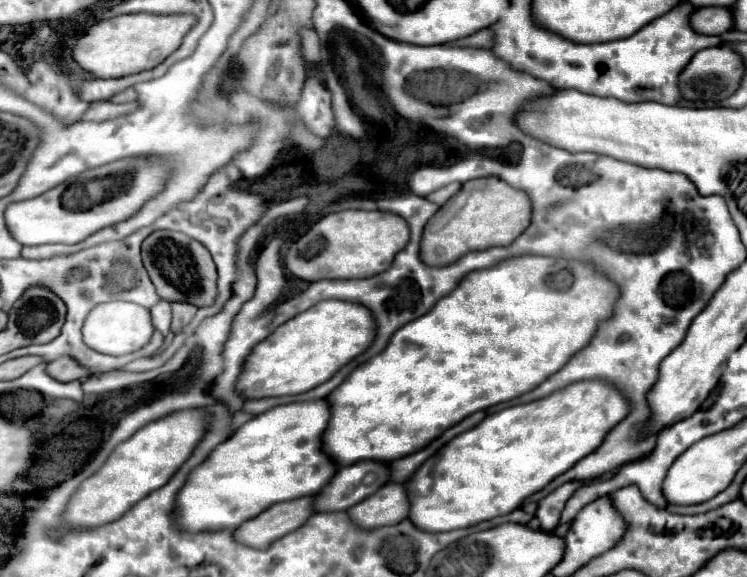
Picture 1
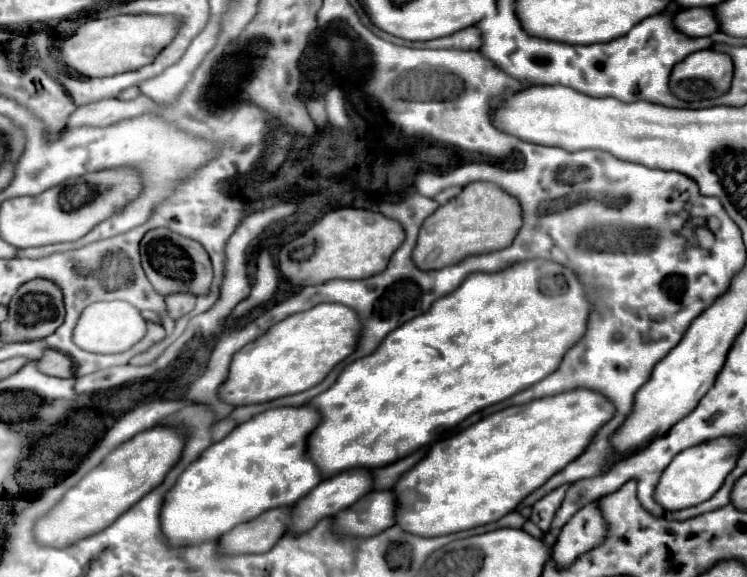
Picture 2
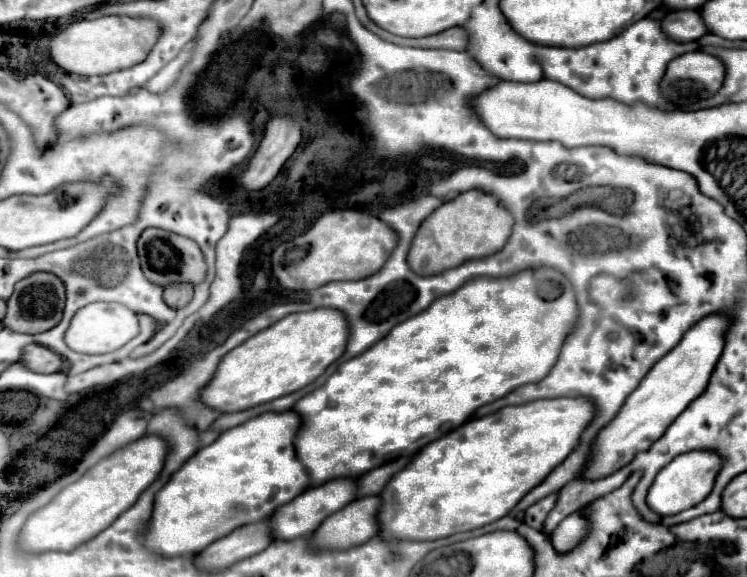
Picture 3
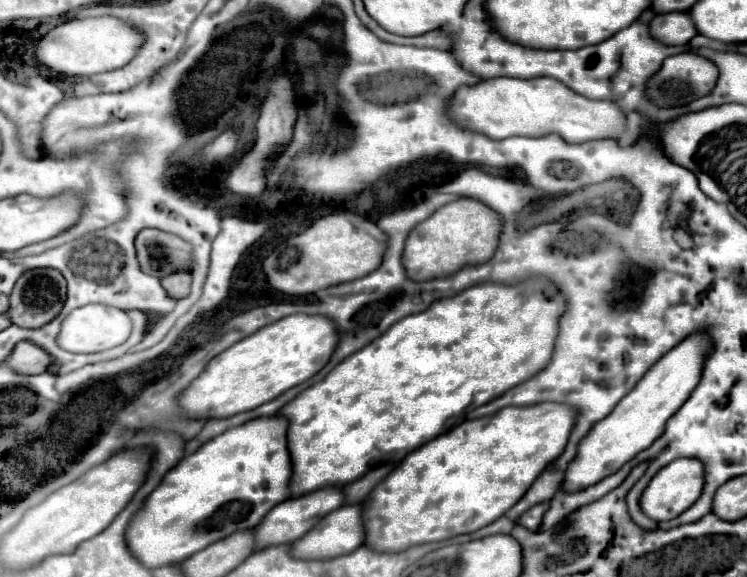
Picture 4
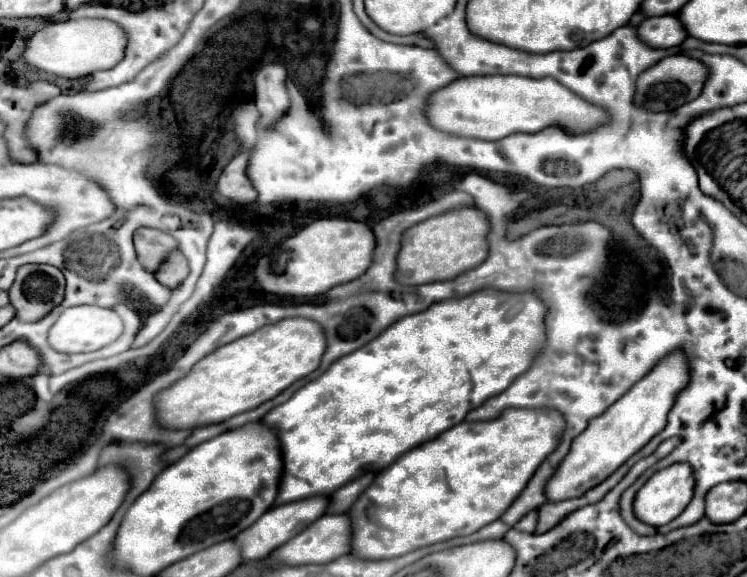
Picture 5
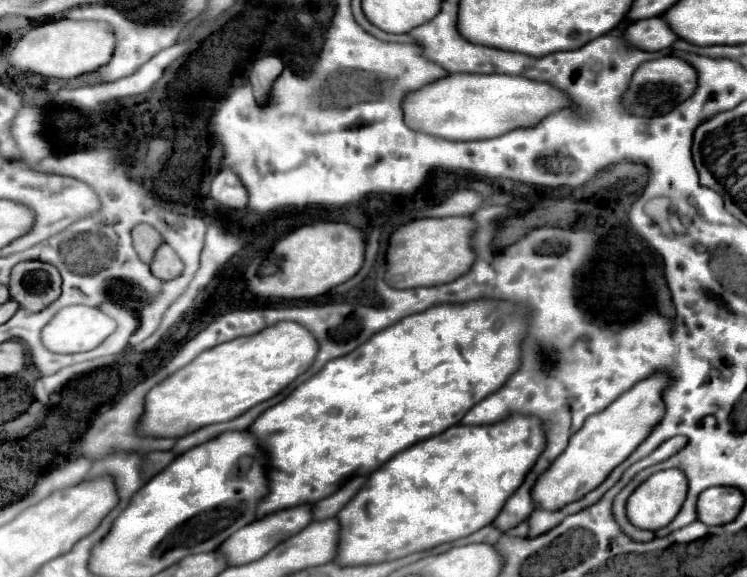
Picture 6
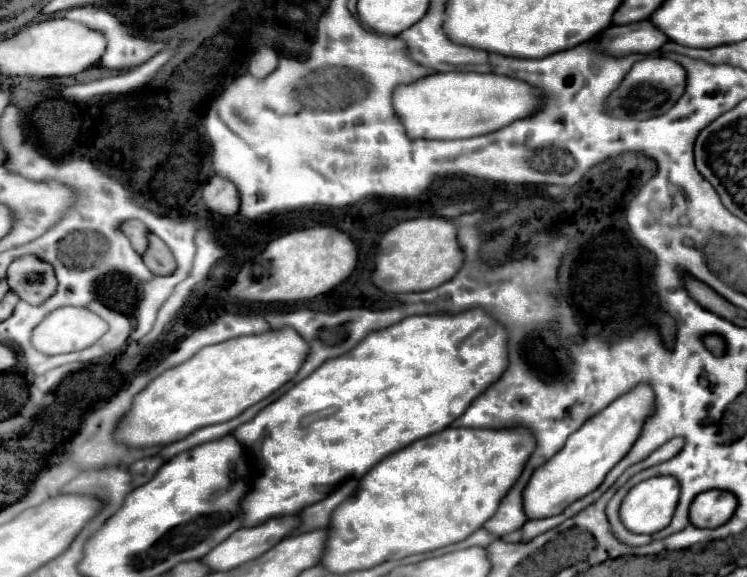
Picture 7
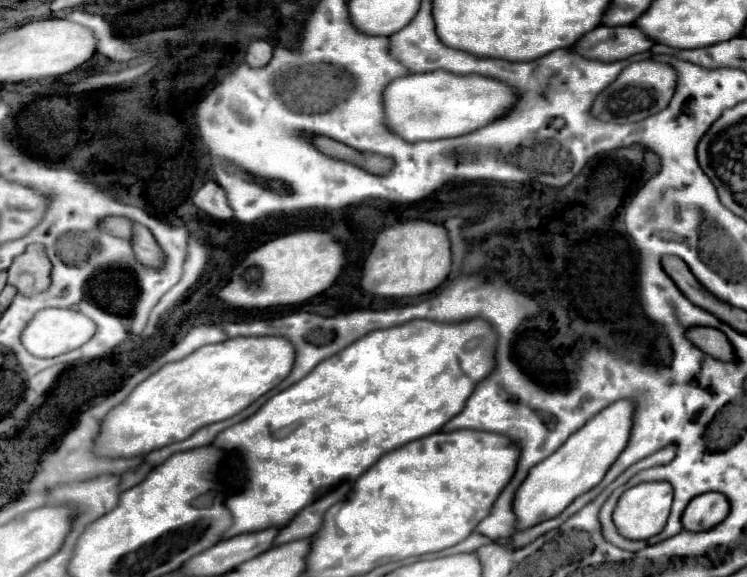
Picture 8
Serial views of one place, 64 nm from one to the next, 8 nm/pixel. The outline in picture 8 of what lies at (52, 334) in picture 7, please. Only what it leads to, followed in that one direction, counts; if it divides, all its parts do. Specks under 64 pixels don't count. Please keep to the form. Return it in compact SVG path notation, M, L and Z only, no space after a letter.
M48 308L44 312L38 312L30 320L28 328L24 330L22 340L24 340L24 348L28 348L28 352L32 352L34 356L54 358L54 356L66 354L66 352L76 350L82 344L86 344L96 334L96 328L98 326L78 310L72 310L72 308Z

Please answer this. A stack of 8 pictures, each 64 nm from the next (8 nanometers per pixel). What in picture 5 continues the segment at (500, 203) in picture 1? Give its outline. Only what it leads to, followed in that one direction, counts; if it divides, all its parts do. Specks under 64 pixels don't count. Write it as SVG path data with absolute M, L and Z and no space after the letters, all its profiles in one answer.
M462 206L438 216L432 216L416 226L408 228L402 236L402 248L398 254L398 282L400 284L426 284L452 280L460 272L482 264L488 256L488 216L476 206Z

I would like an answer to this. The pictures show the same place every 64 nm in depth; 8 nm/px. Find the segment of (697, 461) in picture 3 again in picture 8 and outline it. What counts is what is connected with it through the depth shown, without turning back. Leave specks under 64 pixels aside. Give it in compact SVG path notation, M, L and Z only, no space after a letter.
M660 480L642 482L642 484L626 490L614 510L614 524L616 524L618 532L626 538L632 538L632 540L646 540L650 536L656 536L666 526L672 498L674 498L672 486L668 482L660 482Z

